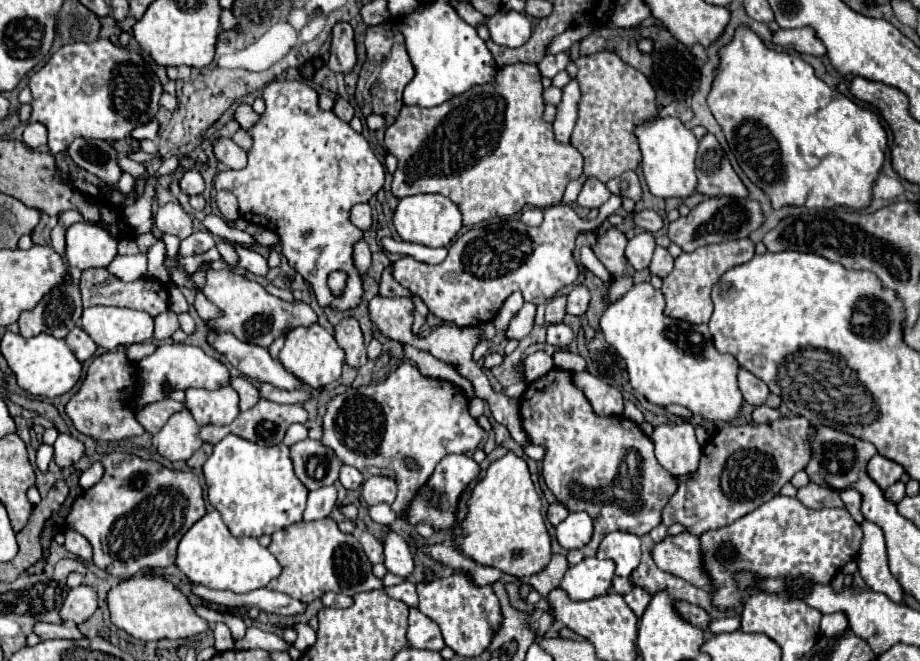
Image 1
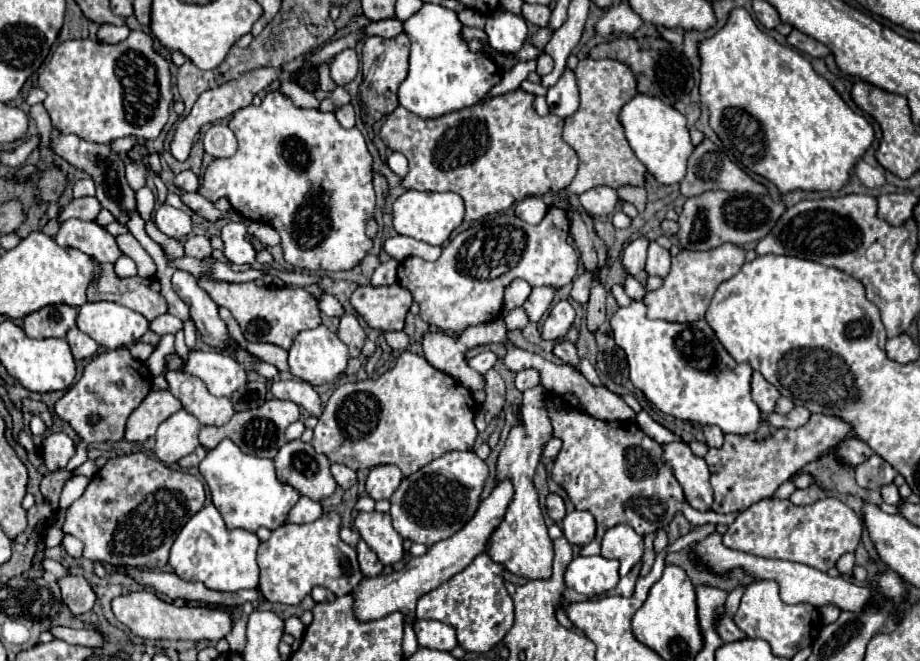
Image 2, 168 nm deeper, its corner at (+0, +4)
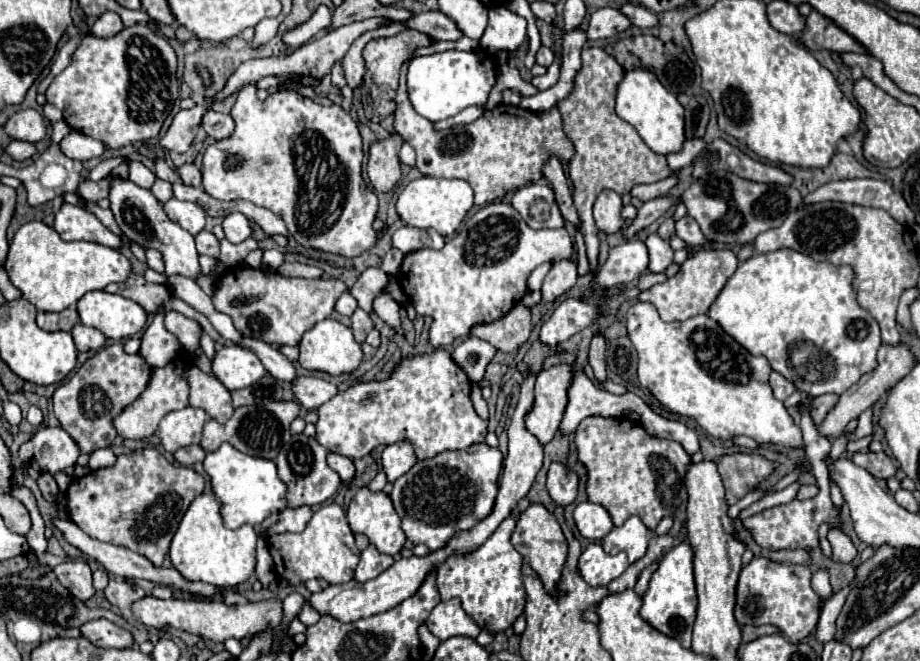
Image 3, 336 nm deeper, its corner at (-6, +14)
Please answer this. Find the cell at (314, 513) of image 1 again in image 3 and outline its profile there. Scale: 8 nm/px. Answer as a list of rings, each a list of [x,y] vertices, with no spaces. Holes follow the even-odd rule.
[[[296,506],[296,508],[284,508],[280,512],[278,522],[268,530],[268,536],[280,534],[280,532],[302,532],[312,518],[312,508],[310,506]]]

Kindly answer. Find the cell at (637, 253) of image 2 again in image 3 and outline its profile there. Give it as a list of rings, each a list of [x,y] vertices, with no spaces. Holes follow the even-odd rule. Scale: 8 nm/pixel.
[[[628,240],[620,246],[614,246],[610,248],[610,254],[608,254],[608,260],[598,268],[596,272],[596,284],[604,290],[604,288],[614,288],[614,286],[622,286],[622,284],[628,284],[632,280],[636,280],[642,272],[646,272],[648,268],[648,250],[646,250],[646,244],[642,240]]]

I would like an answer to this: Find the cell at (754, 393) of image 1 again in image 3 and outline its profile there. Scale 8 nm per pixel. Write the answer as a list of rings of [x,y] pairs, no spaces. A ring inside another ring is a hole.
[[[778,372],[770,374],[770,386],[772,386],[774,398],[778,398],[778,400],[786,400],[796,390],[796,386],[790,380],[786,380],[782,374],[778,374]]]

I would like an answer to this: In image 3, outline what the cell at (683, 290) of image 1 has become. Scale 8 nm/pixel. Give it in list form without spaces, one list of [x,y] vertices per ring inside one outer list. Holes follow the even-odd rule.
[[[694,248],[692,254],[680,264],[680,270],[676,276],[668,278],[664,284],[656,284],[650,290],[640,292],[638,300],[654,304],[660,318],[666,322],[686,320],[686,318],[692,318],[698,314],[708,314],[710,304],[716,300],[716,296],[724,288],[726,280],[736,272],[736,268],[738,268],[738,258],[728,248],[720,248],[720,250]]]

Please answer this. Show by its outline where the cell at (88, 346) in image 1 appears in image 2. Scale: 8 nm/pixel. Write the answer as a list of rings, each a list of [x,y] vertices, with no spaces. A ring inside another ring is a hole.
[[[72,328],[68,334],[66,334],[66,342],[70,344],[72,348],[72,354],[74,354],[74,360],[84,360],[84,358],[92,358],[96,352],[98,352],[98,344],[82,334],[78,328]]]

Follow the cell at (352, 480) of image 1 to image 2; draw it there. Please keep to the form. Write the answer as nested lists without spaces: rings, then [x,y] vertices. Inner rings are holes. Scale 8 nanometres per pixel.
[[[332,464],[332,466],[330,466],[330,472],[332,472],[334,480],[336,480],[344,490],[348,490],[348,488],[352,488],[352,486],[356,484],[356,472],[350,470],[350,468],[346,468],[344,464]]]

